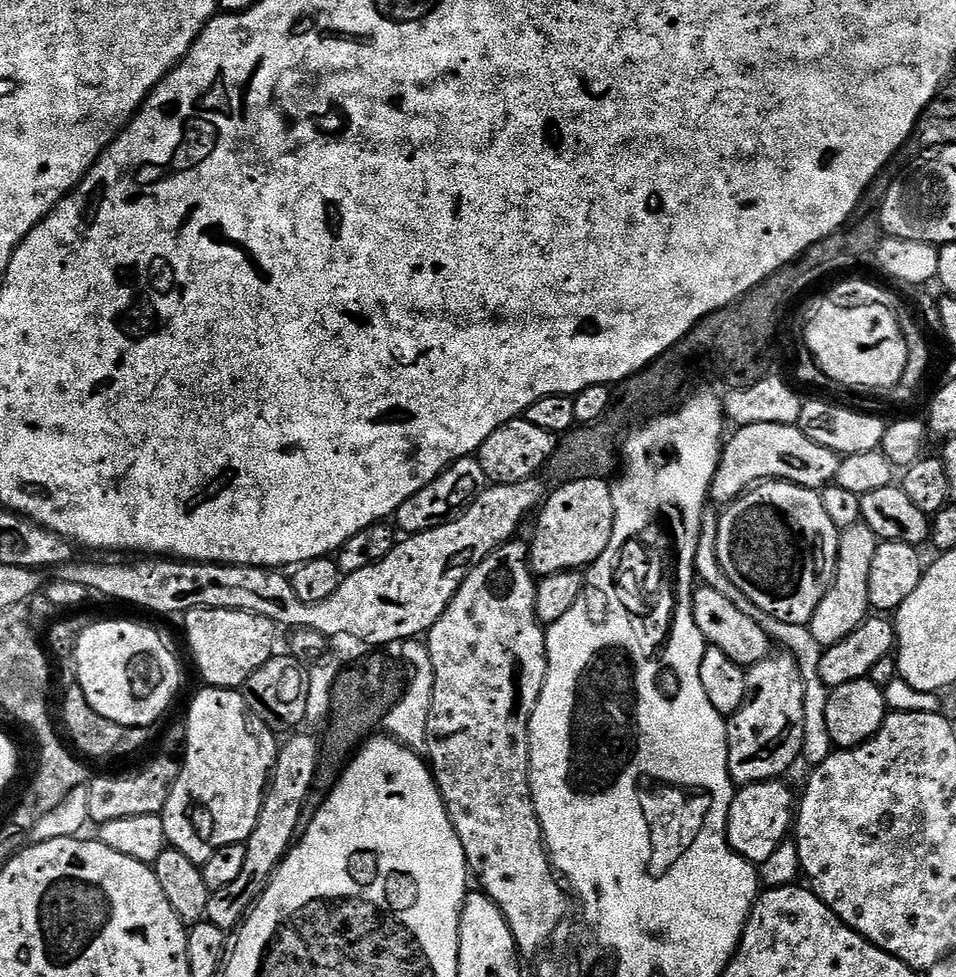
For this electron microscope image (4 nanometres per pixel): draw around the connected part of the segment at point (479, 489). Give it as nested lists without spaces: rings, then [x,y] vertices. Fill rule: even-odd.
[[[463,456],[453,464],[449,464],[425,488],[418,490],[418,494],[406,498],[406,502],[402,502],[402,506],[398,506],[394,517],[395,527],[408,536],[417,536],[420,532],[434,530],[438,526],[446,526],[459,516],[464,516],[466,510],[470,510],[470,506],[484,493],[488,483],[479,459]]]

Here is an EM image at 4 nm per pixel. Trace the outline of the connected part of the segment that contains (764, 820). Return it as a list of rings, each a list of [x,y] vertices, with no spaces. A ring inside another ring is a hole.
[[[783,779],[767,780],[761,784],[746,784],[737,791],[730,806],[728,819],[728,841],[730,846],[751,864],[757,866],[766,862],[778,846],[789,839],[794,828],[794,813],[798,807],[797,797],[792,797]]]

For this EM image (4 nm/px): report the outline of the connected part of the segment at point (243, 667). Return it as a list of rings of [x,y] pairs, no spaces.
[[[190,610],[183,613],[183,620],[184,632],[188,635],[188,648],[196,659],[196,668],[204,679],[203,683],[213,688],[243,689],[246,678],[250,678],[258,666],[266,666],[266,662],[277,651],[278,625],[258,614],[246,614],[238,610]]]

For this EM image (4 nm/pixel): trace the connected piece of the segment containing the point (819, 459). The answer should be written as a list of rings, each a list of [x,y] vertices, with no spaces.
[[[758,422],[746,424],[735,429],[730,439],[725,443],[720,454],[720,465],[712,479],[710,500],[713,505],[727,506],[744,495],[749,488],[766,480],[786,480],[790,484],[801,484],[803,488],[823,490],[833,483],[840,469],[842,459],[839,452],[830,450],[826,446],[818,446],[796,424],[775,424],[774,422]]]

